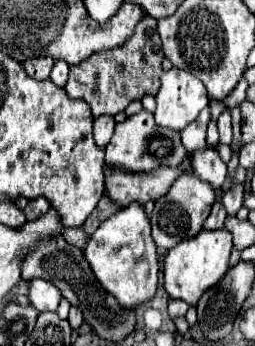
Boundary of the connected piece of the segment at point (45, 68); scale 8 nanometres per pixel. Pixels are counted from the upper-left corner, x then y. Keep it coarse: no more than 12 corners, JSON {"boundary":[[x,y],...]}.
{"boundary":[[52,57],[24,61],[30,77],[42,81],[50,77]]}

